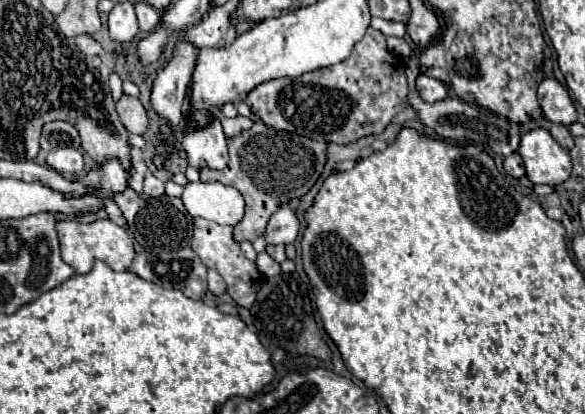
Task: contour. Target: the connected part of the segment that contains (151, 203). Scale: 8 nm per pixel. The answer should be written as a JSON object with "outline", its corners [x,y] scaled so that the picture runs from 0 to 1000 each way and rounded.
{"outline":[[[215,449],[212,464],[191,469],[191,483],[202,493],[202,502],[209,507],[222,560],[229,565],[232,585],[260,614],[274,614],[280,604],[304,604],[325,589],[328,580],[328,536],[332,527],[318,512],[311,478],[287,478],[284,469],[274,478],[260,478],[250,469],[236,469],[229,464],[222,449]]]}

